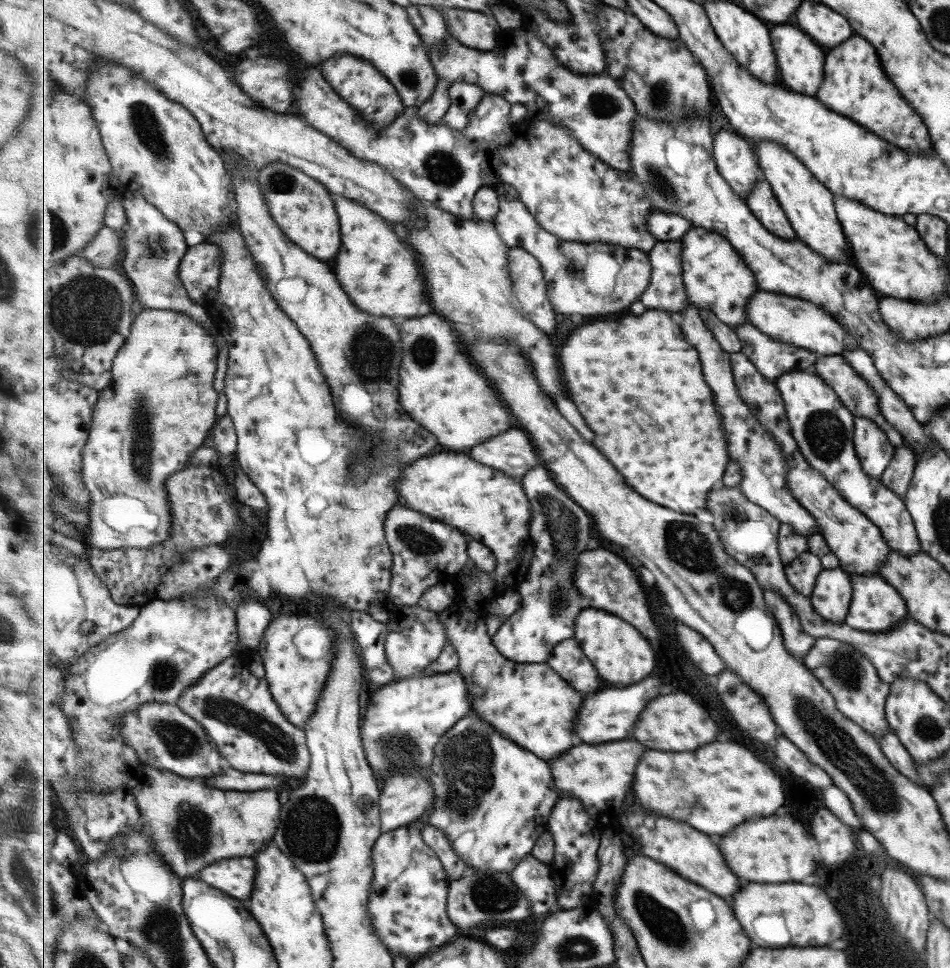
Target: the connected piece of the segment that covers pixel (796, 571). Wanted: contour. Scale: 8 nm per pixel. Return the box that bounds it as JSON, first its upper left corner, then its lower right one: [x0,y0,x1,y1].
[786,552,822,596]

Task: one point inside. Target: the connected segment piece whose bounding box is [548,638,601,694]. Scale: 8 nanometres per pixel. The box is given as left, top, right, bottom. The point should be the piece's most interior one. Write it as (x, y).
(567, 659)

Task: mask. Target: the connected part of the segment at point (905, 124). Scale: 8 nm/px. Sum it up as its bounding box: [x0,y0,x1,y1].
[814,34,932,154]

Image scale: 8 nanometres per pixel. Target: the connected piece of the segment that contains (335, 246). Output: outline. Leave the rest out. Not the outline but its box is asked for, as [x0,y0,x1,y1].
[256,161,343,261]

